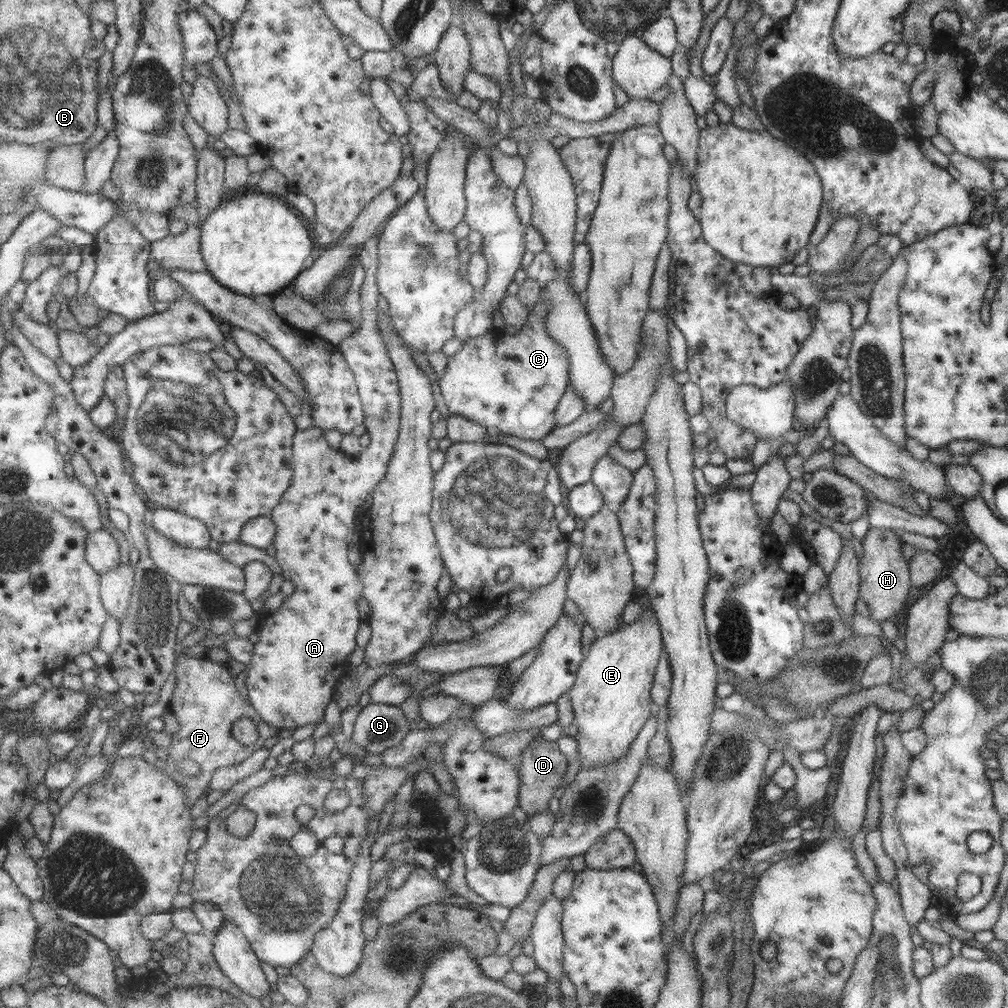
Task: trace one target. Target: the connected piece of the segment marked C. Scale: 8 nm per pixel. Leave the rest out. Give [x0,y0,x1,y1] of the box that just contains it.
[439,296,570,440]

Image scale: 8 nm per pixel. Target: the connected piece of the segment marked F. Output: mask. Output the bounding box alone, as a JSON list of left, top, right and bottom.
[164,651,278,805]

